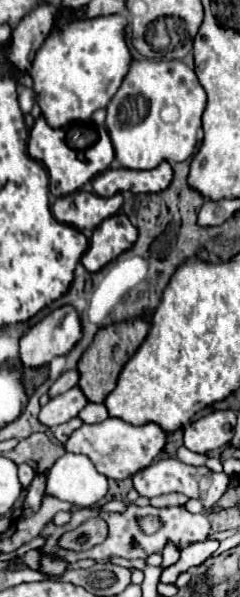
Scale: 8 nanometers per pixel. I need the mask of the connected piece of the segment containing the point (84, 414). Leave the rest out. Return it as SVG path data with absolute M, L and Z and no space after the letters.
M87 404L81 412L79 412L79 418L85 422L85 424L95 424L95 422L103 422L107 418L107 408L103 404Z

